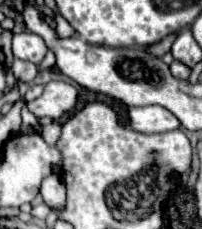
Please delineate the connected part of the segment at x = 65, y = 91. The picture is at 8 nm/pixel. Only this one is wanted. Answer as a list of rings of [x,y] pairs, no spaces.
[[[48,82],[44,86],[44,92],[40,98],[28,102],[26,106],[36,118],[50,116],[54,120],[60,120],[60,116],[74,110],[78,102],[78,90],[68,82]]]

